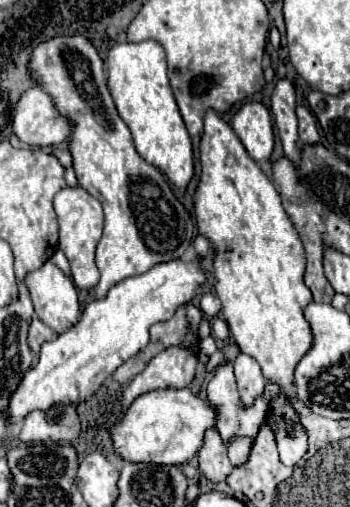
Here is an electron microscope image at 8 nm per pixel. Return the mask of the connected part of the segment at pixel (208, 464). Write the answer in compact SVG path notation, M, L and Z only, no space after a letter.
M207 429L203 445L197 455L199 455L201 473L213 483L223 481L233 469L233 465L227 457L227 447L225 447L223 439L219 437L217 429Z

